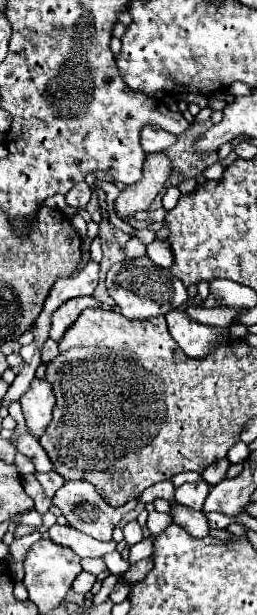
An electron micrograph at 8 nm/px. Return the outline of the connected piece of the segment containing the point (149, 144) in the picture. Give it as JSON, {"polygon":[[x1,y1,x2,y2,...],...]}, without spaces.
{"polygon":[[145,126,141,130,141,146,143,150,149,154,149,152,163,152,167,150,169,146,175,144,175,136,161,130,161,128,153,128,153,126]]}

